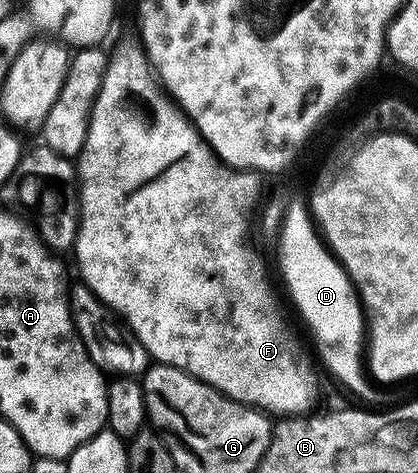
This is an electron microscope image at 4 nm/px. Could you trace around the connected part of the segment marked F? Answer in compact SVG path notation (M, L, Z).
M138 40L135 41L123 41L115 50L110 50L109 60L107 63L107 70L103 76L103 82L99 88L99 94L95 100L95 106L91 112L91 118L89 119L89 131L85 135L85 143L83 144L83 150L79 153L77 158L77 196L79 198L79 227L75 230L75 243L73 246L73 252L75 252L75 261L79 264L79 273L81 276L82 284L87 285L92 291L95 292L95 296L111 310L112 313L118 315L125 322L131 334L140 341L145 347L145 351L151 357L152 362L160 365L172 365L177 367L181 371L185 371L189 375L193 375L199 381L204 381L207 385L211 385L218 391L218 393L224 393L229 399L239 401L243 405L249 405L252 409L260 410L268 415L307 415L312 412L311 409L315 405L315 400L319 397L319 381L315 378L315 369L311 366L311 357L303 350L303 345L299 342L297 334L291 330L291 325L287 322L287 317L283 314L283 309L279 306L279 301L275 298L275 289L271 286L271 277L267 274L267 265L263 262L263 257L250 245L251 241L251 212L255 208L257 210L261 205L261 198L264 196L263 185L261 182L260 174L254 171L248 171L246 169L233 169L227 165L224 161L220 161L219 157L212 151L210 145L203 140L203 136L199 133L191 123L191 118L179 108L178 104L165 92L162 84L157 80L156 74L151 68L151 63L147 59L147 50L143 48L142 44Z

